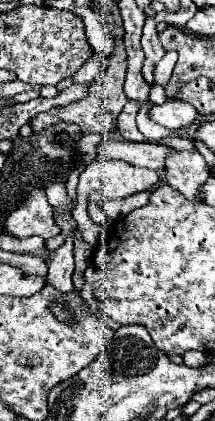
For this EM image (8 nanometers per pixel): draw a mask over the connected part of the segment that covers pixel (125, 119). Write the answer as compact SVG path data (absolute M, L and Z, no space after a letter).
M128 101L128 103L124 105L122 113L118 115L118 131L120 131L120 135L122 135L124 139L128 139L128 141L155 143L155 141L146 139L146 137L138 131L138 127L136 127L138 107L140 107L140 105L136 105L136 101Z

